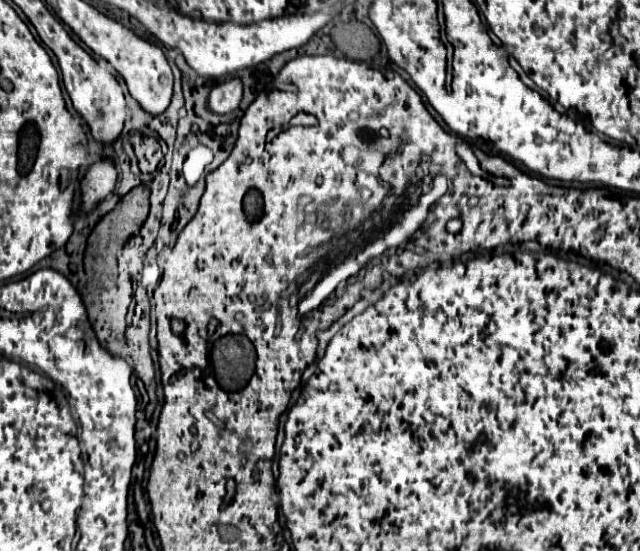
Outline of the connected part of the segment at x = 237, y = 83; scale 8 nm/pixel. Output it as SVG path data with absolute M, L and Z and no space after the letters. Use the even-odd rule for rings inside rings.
M231 77L227 81L217 83L209 95L209 107L215 113L231 113L239 107L243 95L243 83L239 77Z

